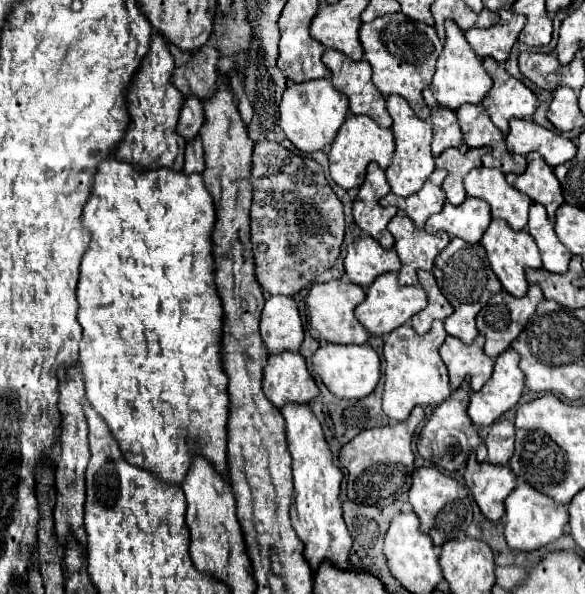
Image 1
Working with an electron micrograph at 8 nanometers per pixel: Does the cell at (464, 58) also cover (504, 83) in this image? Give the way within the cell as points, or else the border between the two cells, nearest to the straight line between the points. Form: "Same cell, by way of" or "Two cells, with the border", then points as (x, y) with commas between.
Two cells, with the border (481, 104), (484, 96), (488, 94), (492, 87), (492, 78), (488, 76), (482, 64), (482, 59)

